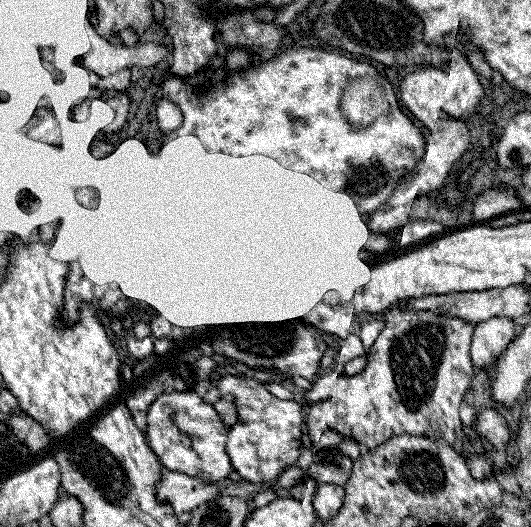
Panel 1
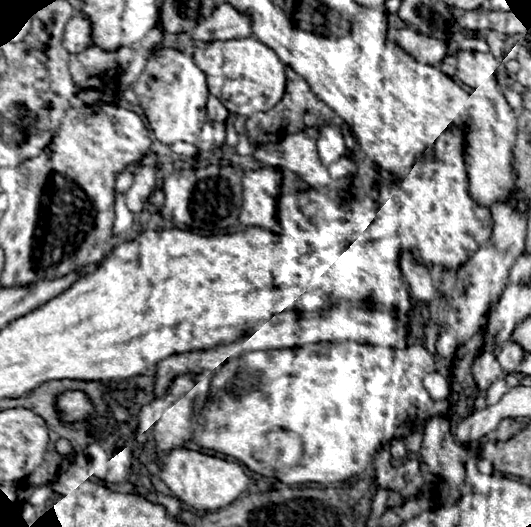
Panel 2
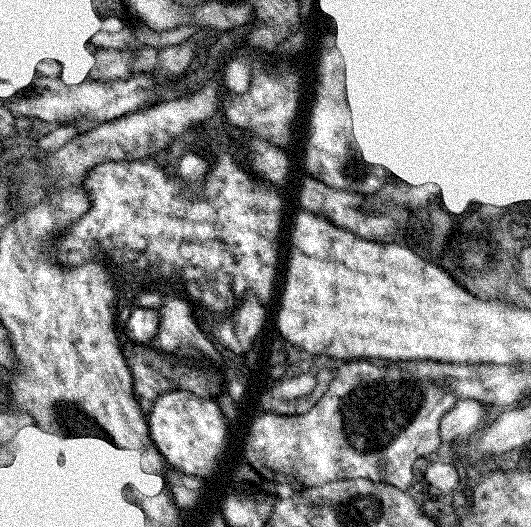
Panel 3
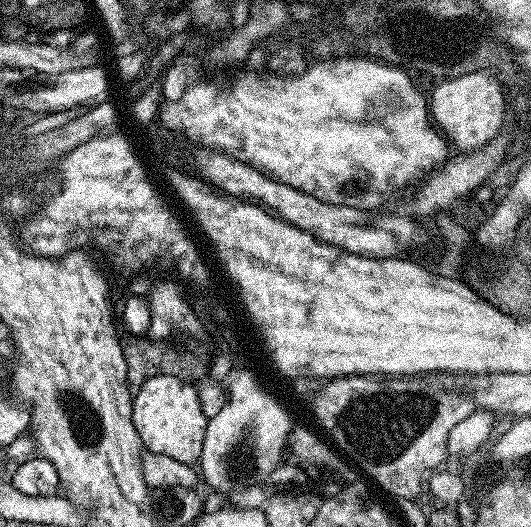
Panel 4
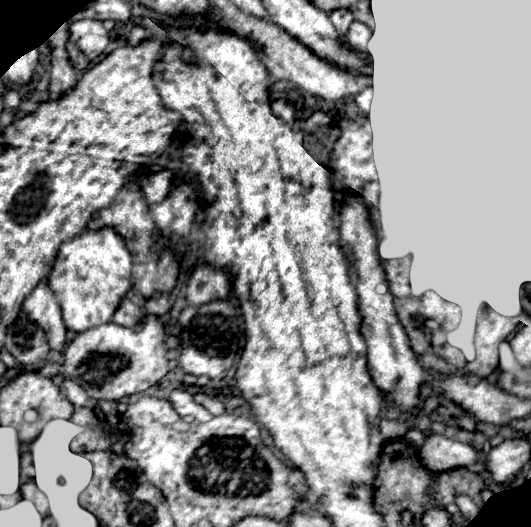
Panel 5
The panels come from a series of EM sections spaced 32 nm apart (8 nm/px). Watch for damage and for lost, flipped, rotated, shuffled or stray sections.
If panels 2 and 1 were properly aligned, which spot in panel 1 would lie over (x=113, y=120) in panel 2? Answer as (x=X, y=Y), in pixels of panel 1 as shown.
(x=340, y=418)

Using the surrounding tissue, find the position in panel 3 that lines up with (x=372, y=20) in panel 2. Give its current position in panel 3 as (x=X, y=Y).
(x=30, y=395)

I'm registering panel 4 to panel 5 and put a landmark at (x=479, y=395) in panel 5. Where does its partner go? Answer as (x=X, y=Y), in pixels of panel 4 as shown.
(x=462, y=171)

